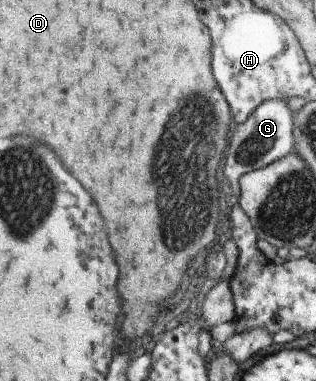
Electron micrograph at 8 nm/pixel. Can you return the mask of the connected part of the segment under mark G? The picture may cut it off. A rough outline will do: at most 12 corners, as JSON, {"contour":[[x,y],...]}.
{"contour":[[288,99],[239,123],[221,169],[228,191],[294,150]]}

